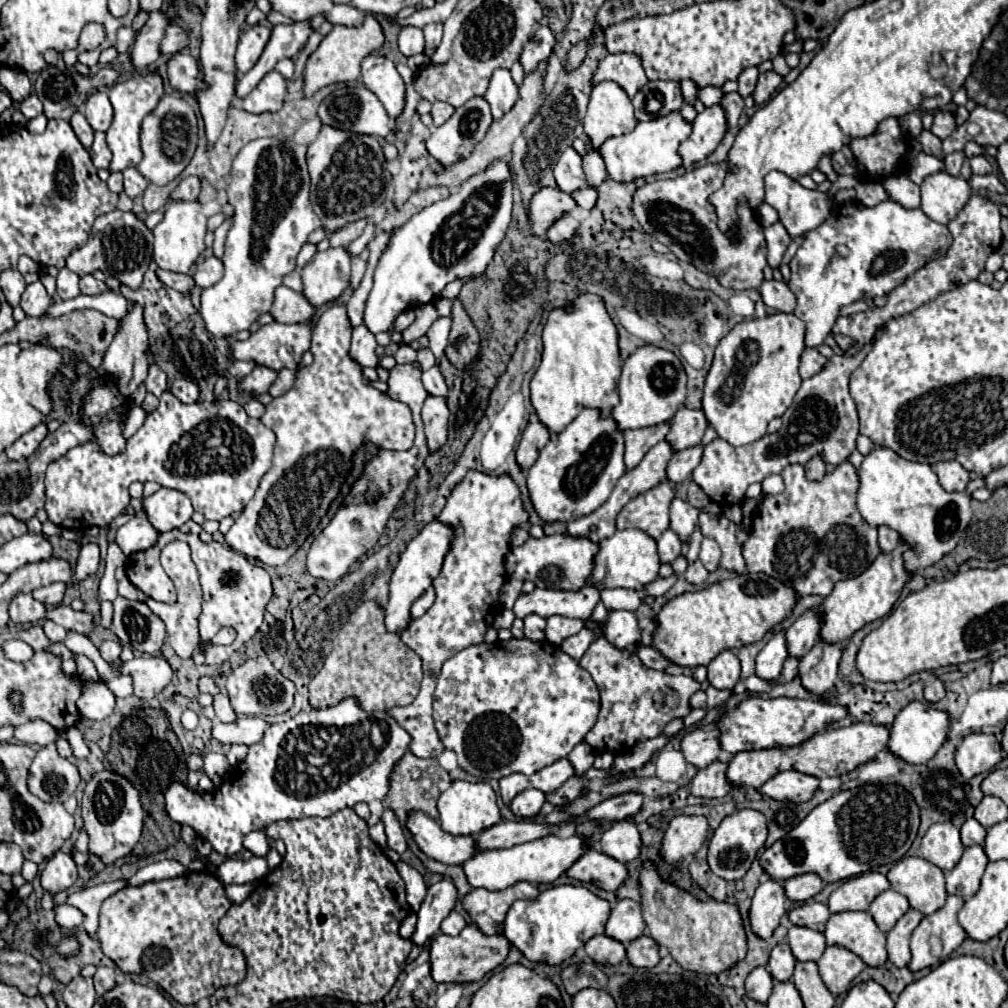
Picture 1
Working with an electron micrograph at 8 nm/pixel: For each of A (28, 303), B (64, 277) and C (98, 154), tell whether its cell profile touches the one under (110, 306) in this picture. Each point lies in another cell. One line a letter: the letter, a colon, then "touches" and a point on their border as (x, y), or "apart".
A: touches (48, 306)
B: touches (68, 299)
C: apart

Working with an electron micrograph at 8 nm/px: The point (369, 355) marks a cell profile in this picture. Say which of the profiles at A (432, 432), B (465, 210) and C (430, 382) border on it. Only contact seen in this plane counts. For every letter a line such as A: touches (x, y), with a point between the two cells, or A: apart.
A: apart
B: touches (368, 329)
C: apart

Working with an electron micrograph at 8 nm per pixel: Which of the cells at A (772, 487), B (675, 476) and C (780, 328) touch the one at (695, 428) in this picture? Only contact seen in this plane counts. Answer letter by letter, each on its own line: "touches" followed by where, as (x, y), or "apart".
A: apart
B: touches (687, 447)
C: touches (704, 416)

